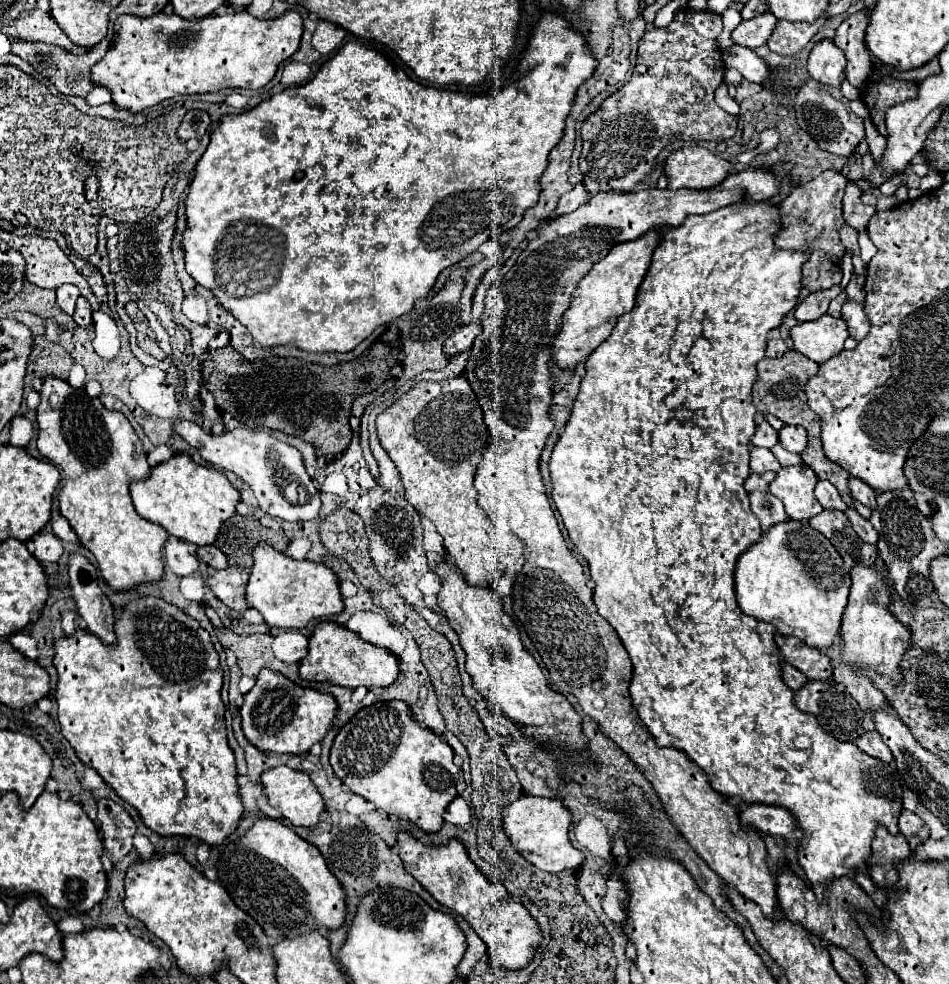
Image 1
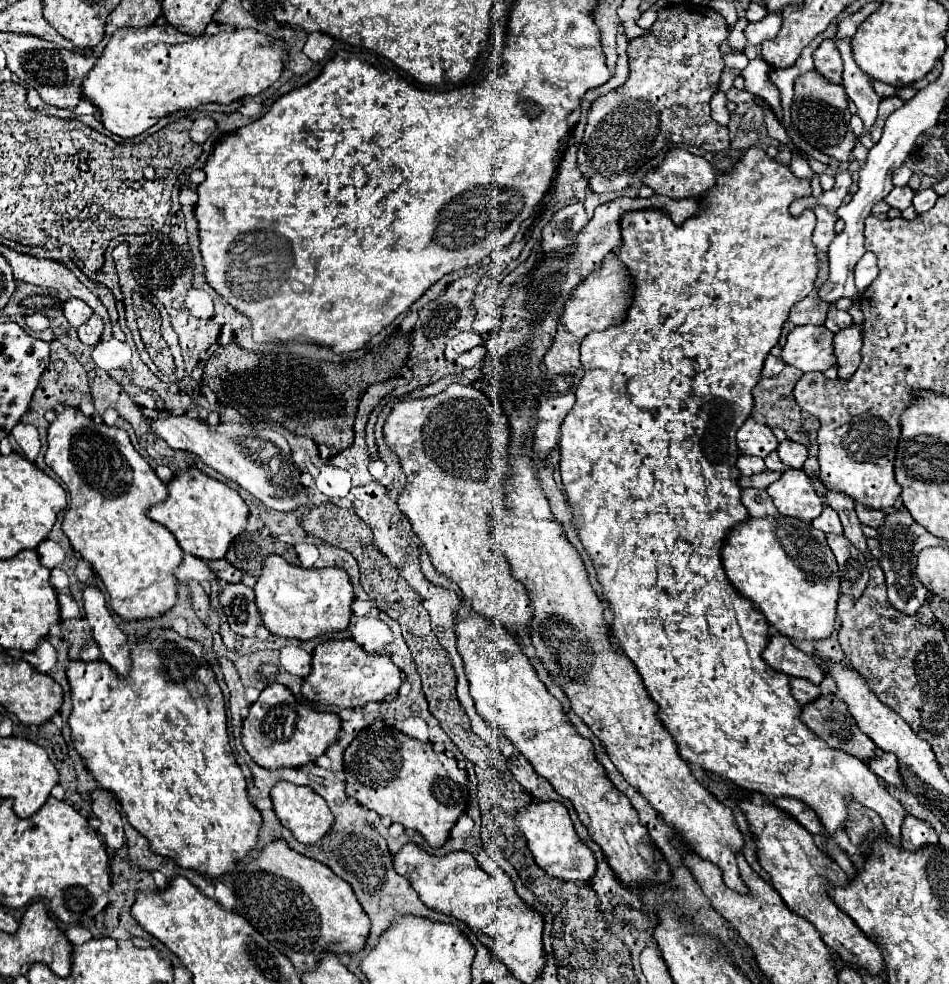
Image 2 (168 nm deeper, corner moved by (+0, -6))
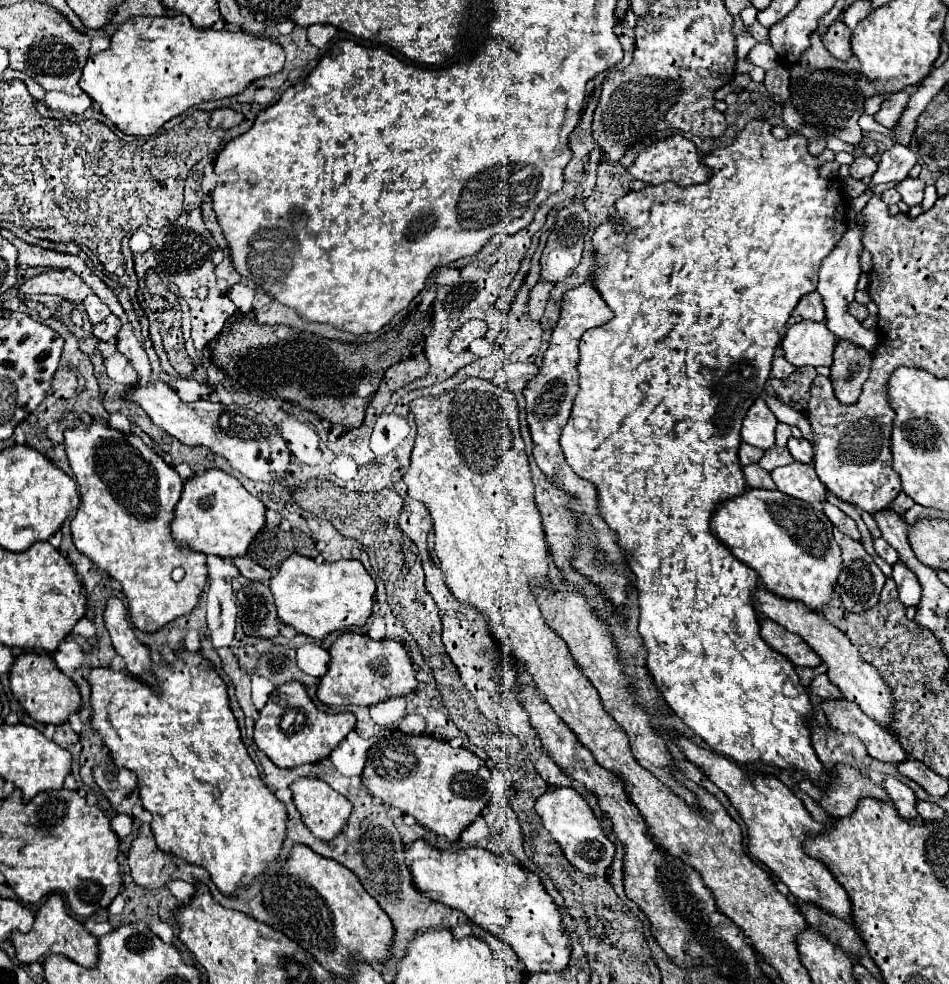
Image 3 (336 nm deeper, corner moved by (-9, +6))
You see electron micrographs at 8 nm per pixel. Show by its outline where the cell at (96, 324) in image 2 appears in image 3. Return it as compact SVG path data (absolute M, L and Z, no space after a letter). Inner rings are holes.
M110 314L110 316L108 316L106 320L102 320L100 324L94 324L94 326L92 326L94 336L96 336L98 340L110 340L110 338L116 338L118 328L120 328L120 320L118 320L114 314Z

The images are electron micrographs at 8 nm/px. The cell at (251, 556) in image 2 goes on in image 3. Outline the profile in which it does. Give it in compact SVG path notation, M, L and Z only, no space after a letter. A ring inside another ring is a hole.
M266 524L252 540L246 556L274 574L280 568L282 560L286 560L292 552L298 552L310 558L318 556L316 544L310 536L294 530L284 532L280 526Z

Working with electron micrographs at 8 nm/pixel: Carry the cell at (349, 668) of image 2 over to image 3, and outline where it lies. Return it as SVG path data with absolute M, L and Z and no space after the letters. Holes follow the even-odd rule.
M344 632L330 646L330 664L328 672L320 678L318 700L328 706L370 706L392 696L406 696L416 690L418 680L408 658L408 650L402 642L396 640L372 640L366 634Z

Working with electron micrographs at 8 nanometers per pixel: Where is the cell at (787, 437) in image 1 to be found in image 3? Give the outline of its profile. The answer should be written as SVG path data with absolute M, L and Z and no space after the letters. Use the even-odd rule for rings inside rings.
M792 436L792 438L788 440L788 450L790 450L792 458L798 460L798 462L804 462L804 464L810 464L810 462L812 462L814 448L812 448L812 444L810 444L808 440L804 440L804 438L794 438L794 436Z

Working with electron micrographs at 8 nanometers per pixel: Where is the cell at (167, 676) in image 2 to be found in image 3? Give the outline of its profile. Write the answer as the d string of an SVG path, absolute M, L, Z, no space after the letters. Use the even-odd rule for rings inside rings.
M174 652L174 654L176 654L176 660L172 664L170 662L156 662L156 664L152 664L152 672L156 676L158 686L146 686L144 682L140 682L138 678L134 678L130 672L124 672L124 670L114 672L112 668L90 668L88 682L90 682L90 688L92 688L92 728L102 736L102 744L110 750L112 762L116 766L128 768L128 770L132 770L136 774L138 788L140 788L140 794L142 794L142 798L140 798L142 806L152 814L150 826L152 826L152 832L154 832L158 848L164 848L164 852L170 852L170 854L174 854L174 856L178 856L182 860L190 860L192 864L204 866L210 872L212 882L216 884L216 888L222 894L234 894L236 888L248 886L278 856L278 852L282 848L288 816L286 816L284 806L276 800L276 796L260 780L258 768L252 762L252 758L248 756L246 746L242 744L238 722L236 722L236 718L234 718L232 710L230 710L226 682L218 676L218 672L212 668L212 664L202 656L202 652L186 654L184 660L182 660L180 652Z

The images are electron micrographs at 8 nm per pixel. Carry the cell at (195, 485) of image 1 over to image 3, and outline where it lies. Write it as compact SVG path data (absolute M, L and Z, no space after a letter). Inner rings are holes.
M212 468L184 482L182 496L174 508L172 536L180 546L220 558L244 556L256 532L264 526L266 506L254 498L238 478Z

